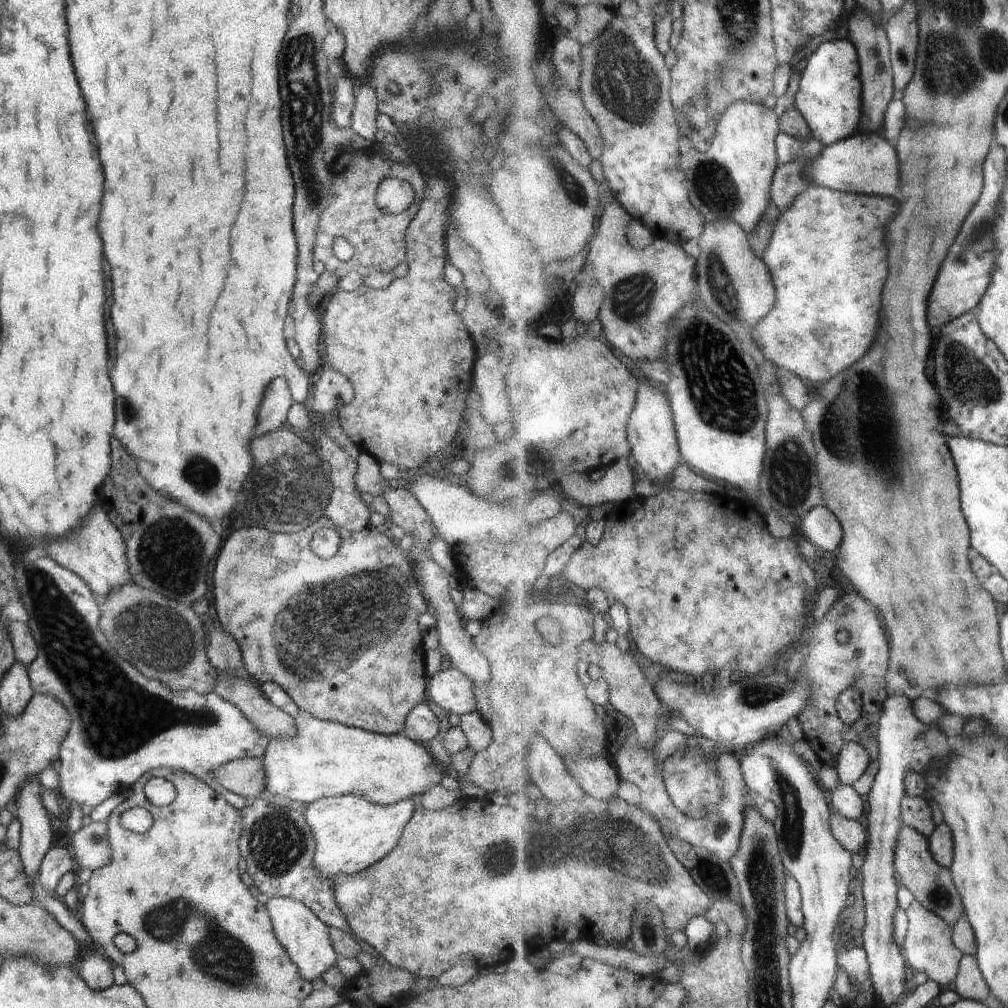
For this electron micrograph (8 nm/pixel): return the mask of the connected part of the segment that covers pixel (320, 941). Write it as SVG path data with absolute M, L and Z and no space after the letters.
M284 897L269 898L265 906L272 922L274 936L306 982L323 978L330 968L337 966L338 954L332 948L328 927L312 914L310 908L306 908L302 902Z

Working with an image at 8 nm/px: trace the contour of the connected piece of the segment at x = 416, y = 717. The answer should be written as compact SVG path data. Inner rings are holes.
M424 702L414 706L406 717L406 726L402 734L414 742L427 745L440 732L440 721L436 714Z

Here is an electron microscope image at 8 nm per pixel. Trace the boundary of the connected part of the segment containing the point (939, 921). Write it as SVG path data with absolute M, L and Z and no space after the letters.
M915 900L908 911L909 929L903 950L911 968L918 972L925 972L932 980L939 985L951 989L960 974L961 962L964 953L954 942L953 926L950 926L944 918L936 912L928 910L920 902Z

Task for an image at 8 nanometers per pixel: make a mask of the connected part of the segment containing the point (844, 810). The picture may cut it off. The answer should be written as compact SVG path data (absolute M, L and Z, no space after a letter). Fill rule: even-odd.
M841 783L829 793L831 805L842 816L850 820L866 822L868 817L869 805L866 804L864 797L854 788L854 785L844 785Z

